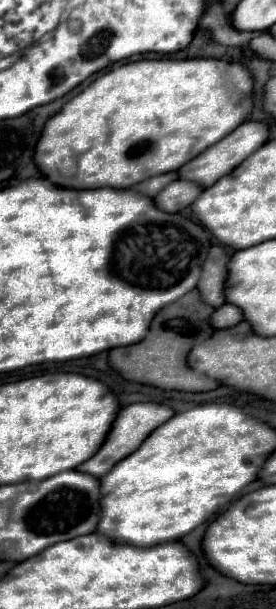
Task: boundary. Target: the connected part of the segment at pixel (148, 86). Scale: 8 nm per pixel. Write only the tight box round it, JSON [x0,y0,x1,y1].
[35,57,255,189]

